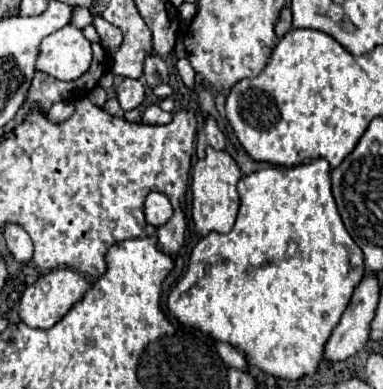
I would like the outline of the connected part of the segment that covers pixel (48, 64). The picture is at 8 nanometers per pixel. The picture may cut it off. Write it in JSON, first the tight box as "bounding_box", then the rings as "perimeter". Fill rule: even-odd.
{"bounding_box":[37,25,91,81],"perimeter":[[[65,25],[41,41],[37,69],[55,79],[73,81],[89,69],[91,59],[91,43],[85,39],[83,31],[73,25]]]}

